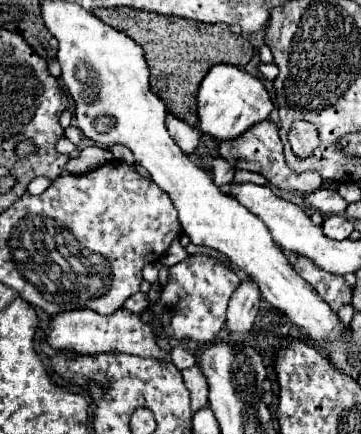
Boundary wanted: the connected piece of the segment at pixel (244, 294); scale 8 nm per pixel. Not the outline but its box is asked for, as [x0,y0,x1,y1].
[227,280,261,340]

